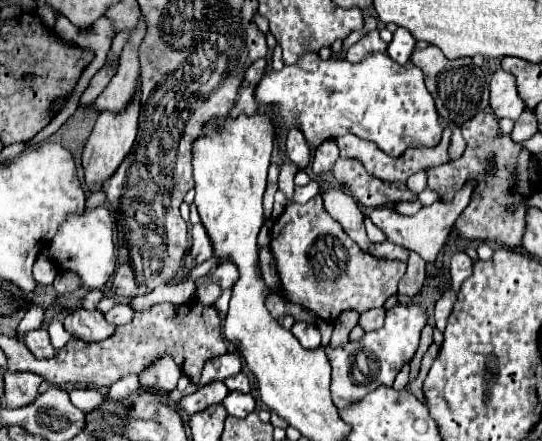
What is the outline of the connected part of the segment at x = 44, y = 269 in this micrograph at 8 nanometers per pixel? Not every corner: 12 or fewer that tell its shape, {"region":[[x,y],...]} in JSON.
{"region":[[39,257],[33,265],[33,277],[41,285],[51,285],[55,265]]}

